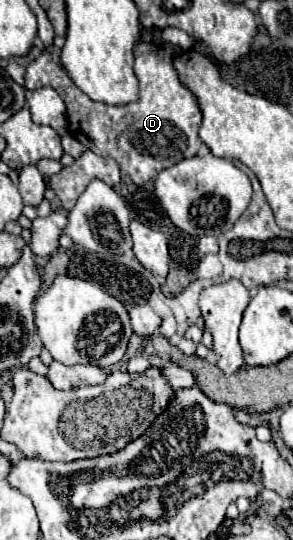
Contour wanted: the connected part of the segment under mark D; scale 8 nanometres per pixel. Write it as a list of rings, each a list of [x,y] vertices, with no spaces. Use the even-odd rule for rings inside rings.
[[[137,43],[133,69],[141,85],[141,101],[125,107],[109,107],[105,103],[91,101],[83,91],[77,89],[67,71],[57,65],[47,51],[43,51],[43,55],[27,67],[25,87],[55,89],[67,105],[71,135],[85,143],[93,153],[117,159],[121,171],[127,173],[135,185],[145,185],[163,169],[179,163],[181,159],[193,157],[199,151],[201,139],[197,133],[201,125],[201,109],[197,97],[181,83],[173,67],[173,59],[159,45]],[[173,125],[179,131],[173,131]],[[147,149],[151,149],[151,153]]]

